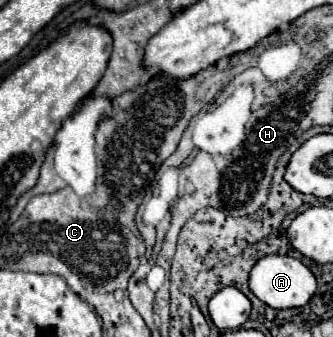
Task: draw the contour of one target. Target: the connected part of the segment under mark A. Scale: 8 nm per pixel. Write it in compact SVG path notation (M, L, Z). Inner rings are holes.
M269 255L269 257L259 259L251 271L249 287L257 295L257 299L261 299L265 305L273 309L303 307L309 303L309 299L317 291L315 275L299 259L293 259L289 255Z

